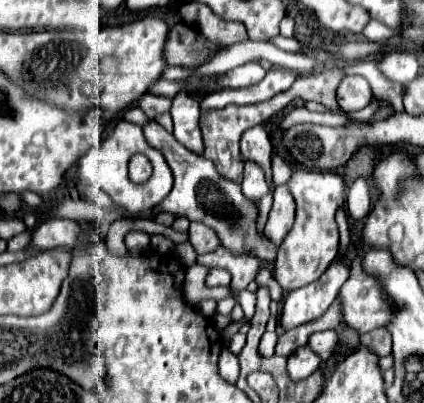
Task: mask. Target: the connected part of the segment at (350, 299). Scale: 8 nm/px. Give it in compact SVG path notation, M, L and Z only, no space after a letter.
M364 247L352 263L352 277L340 289L342 327L348 327L358 335L386 325L388 317L392 317L388 301L380 297L380 285L376 285L376 279L368 277L360 267L362 253Z

